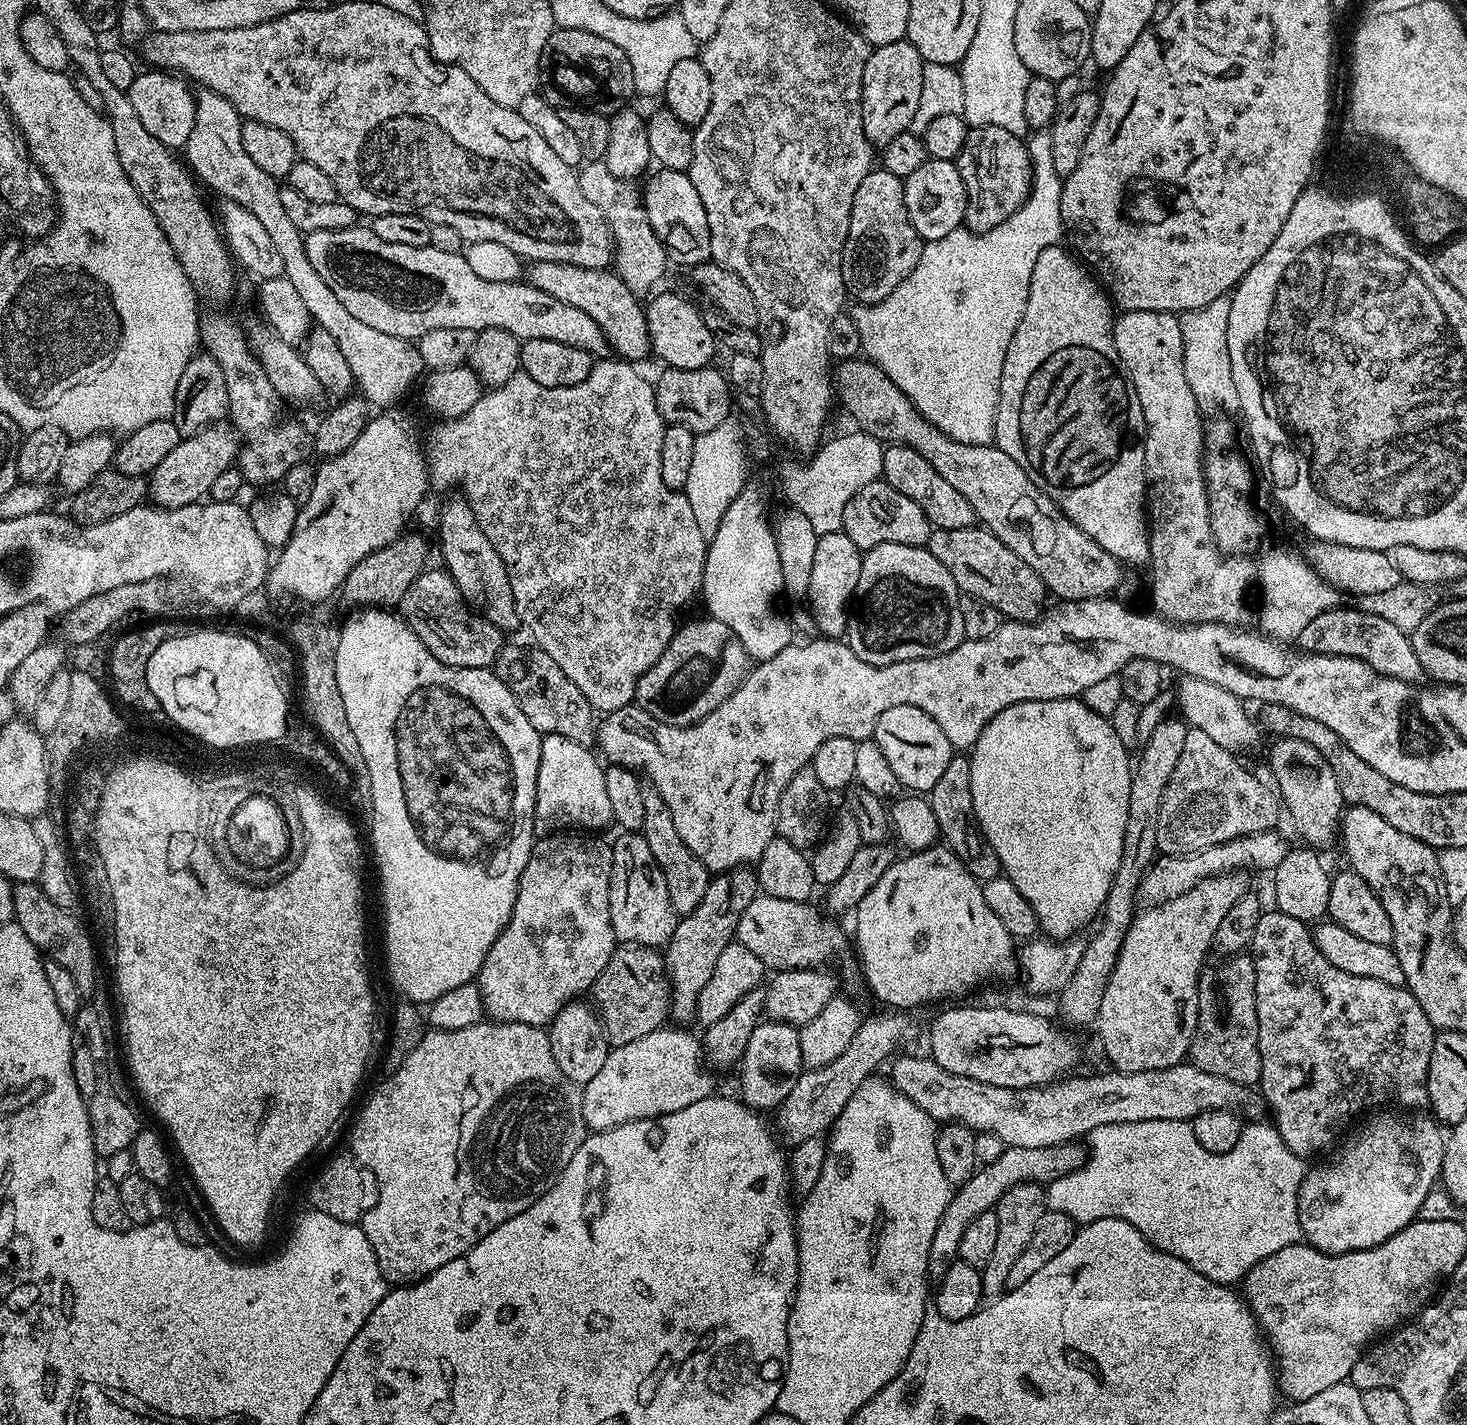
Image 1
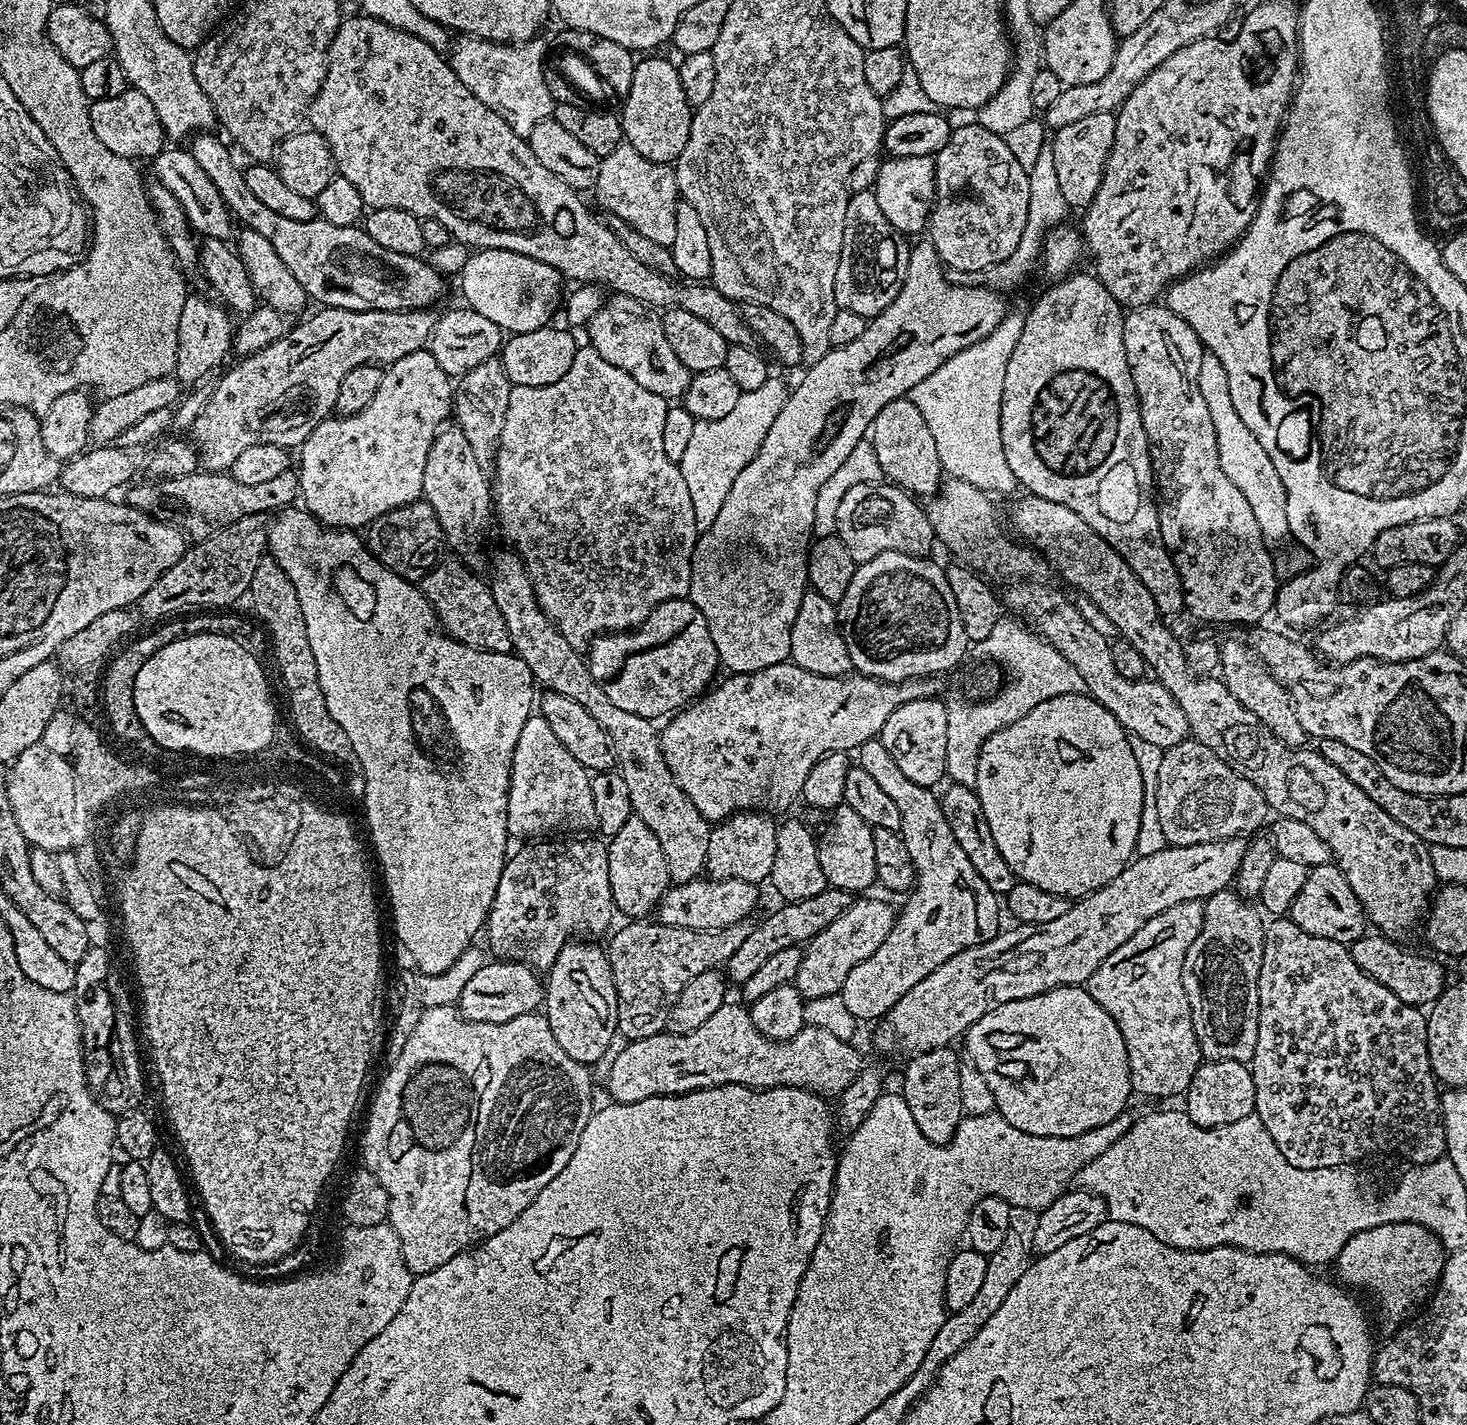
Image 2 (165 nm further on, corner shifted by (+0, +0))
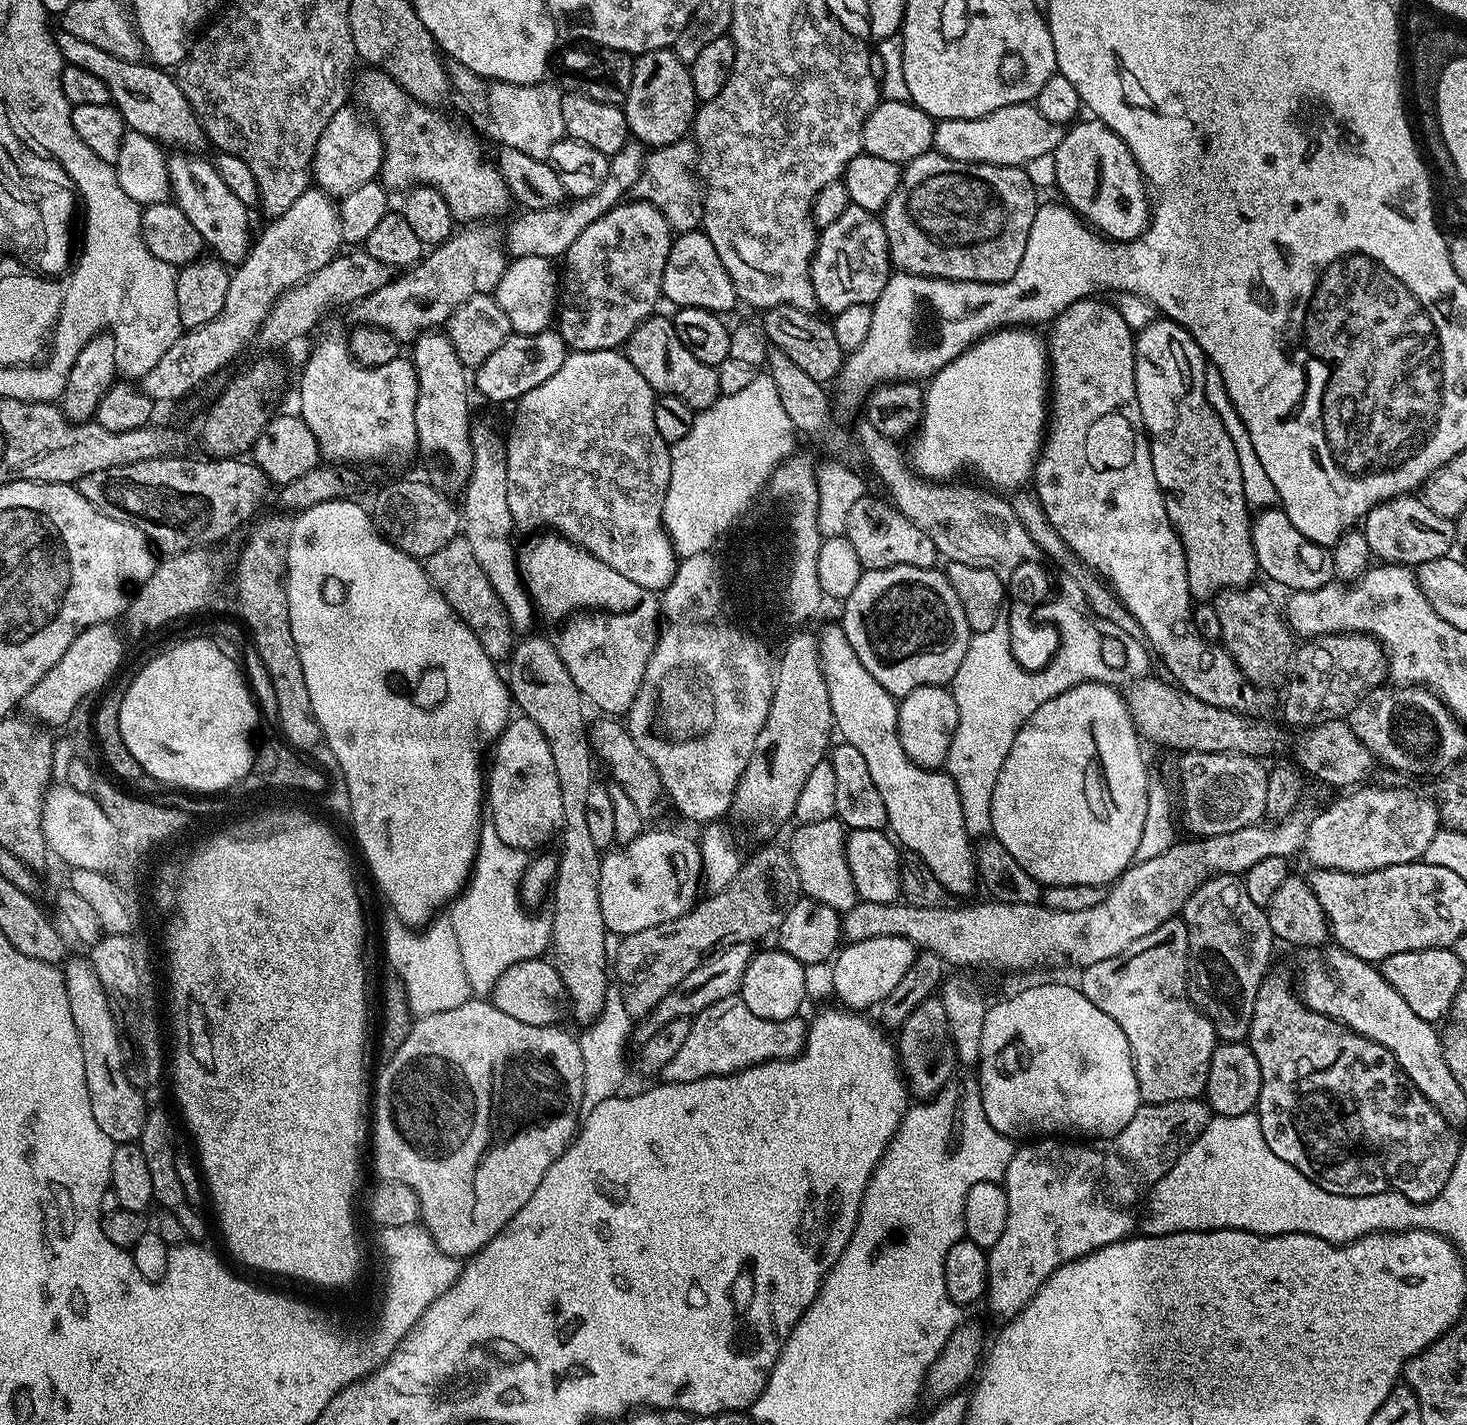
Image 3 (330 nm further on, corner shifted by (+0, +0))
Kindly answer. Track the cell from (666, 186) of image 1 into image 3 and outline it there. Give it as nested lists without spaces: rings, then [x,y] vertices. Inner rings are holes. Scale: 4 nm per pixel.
[[[700,230],[681,232],[673,239],[660,291],[676,308],[705,308],[725,314],[738,304],[736,287],[726,274],[726,266],[722,266],[722,258],[718,258],[718,250],[714,250],[714,242]]]

